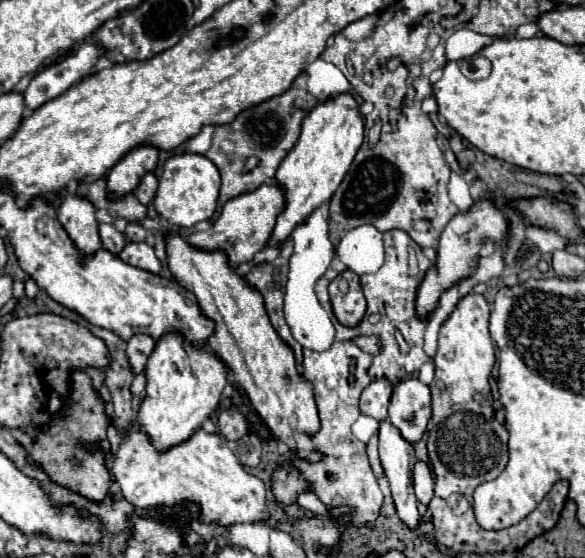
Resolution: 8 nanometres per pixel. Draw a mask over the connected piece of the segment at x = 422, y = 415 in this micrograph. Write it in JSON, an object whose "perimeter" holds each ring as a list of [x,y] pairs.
{"perimeter":[[[410,377],[394,387],[388,407],[388,421],[408,443],[418,443],[432,415],[430,387],[418,377]]]}

